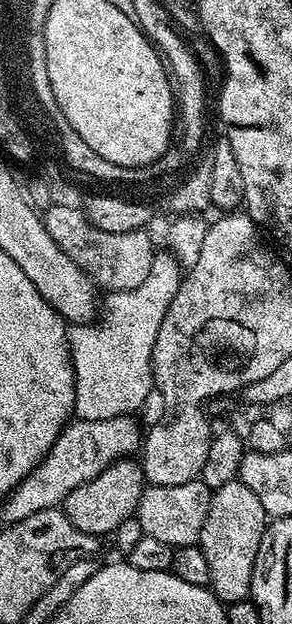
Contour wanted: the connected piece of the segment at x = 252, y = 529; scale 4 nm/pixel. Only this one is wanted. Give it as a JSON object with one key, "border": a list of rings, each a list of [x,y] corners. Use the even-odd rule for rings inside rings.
{"border":[[[237,480],[222,484],[222,488],[212,491],[210,512],[206,516],[206,524],[202,524],[198,545],[210,568],[208,586],[221,602],[243,602],[251,595],[254,560],[269,521],[261,501],[243,482]]]}

